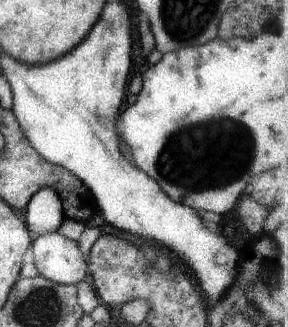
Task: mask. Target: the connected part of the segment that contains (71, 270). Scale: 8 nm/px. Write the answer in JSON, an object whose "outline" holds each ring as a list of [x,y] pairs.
{"outline":[[[57,232],[39,235],[31,244],[36,268],[44,278],[66,285],[78,285],[89,272],[78,246]]]}

